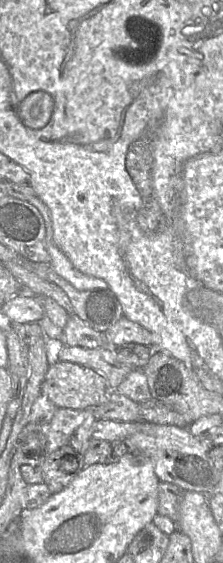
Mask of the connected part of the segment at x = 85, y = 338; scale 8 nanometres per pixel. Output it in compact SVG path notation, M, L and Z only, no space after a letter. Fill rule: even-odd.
M75 314L68 317L60 343L65 346L78 346L89 349L108 346L105 333L93 329Z

